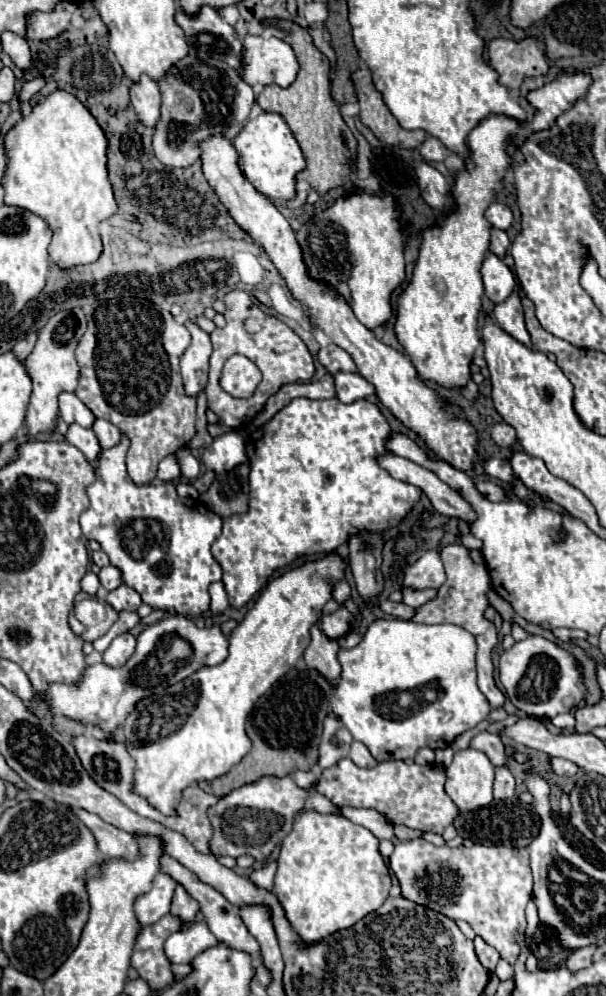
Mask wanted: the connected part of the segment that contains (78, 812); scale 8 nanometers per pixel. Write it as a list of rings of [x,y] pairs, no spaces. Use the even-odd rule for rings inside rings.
[[[74,809],[74,815],[92,831],[92,835],[98,843],[98,851],[104,857],[134,859],[138,855],[138,845],[130,833],[102,821],[98,815],[92,815],[84,809]]]

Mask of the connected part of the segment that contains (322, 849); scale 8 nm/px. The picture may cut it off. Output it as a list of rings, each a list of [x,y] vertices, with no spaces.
[[[308,811],[294,821],[290,835],[280,843],[274,895],[278,897],[286,919],[304,945],[316,945],[324,937],[352,927],[362,917],[376,911],[386,901],[390,887],[392,881],[384,859],[378,853],[378,839],[366,827],[352,823],[342,815],[322,815],[316,811]]]

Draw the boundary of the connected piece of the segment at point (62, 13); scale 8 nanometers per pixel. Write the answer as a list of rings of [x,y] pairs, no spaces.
[[[62,1],[50,13],[32,13],[28,15],[28,33],[26,39],[30,41],[48,41],[58,37],[68,29],[70,17],[76,11],[74,3]]]

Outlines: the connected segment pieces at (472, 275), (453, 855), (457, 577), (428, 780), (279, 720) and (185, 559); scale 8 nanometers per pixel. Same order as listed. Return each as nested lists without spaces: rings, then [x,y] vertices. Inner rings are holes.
[[[564,73],[554,83],[528,93],[528,103],[534,111],[532,121],[518,123],[504,115],[490,115],[470,133],[470,157],[466,169],[456,175],[452,197],[456,199],[456,211],[442,215],[440,225],[424,231],[420,257],[414,267],[410,285],[398,297],[396,337],[410,355],[416,371],[422,379],[430,379],[438,385],[460,389],[470,379],[470,365],[476,347],[480,345],[480,315],[482,315],[482,277],[480,267],[488,253],[490,223],[484,217],[494,193],[502,187],[502,177],[512,165],[512,157],[506,153],[506,143],[512,137],[528,137],[534,131],[548,129],[556,117],[572,107],[572,103],[586,95],[590,77],[584,73]]]
[[[422,837],[400,841],[390,855],[390,869],[400,881],[402,897],[418,905],[426,905],[454,921],[466,921],[476,935],[498,949],[500,957],[514,963],[520,953],[520,943],[526,929],[526,905],[532,899],[532,873],[528,849],[504,847],[504,845],[474,845],[474,847],[436,847]],[[442,871],[454,873],[458,891],[430,885],[428,875],[442,875]]]
[[[446,545],[440,551],[444,569],[446,569],[446,583],[438,589],[438,597],[432,599],[430,603],[418,607],[416,615],[412,621],[416,623],[452,623],[452,625],[460,625],[464,627],[468,633],[474,635],[476,643],[478,643],[478,653],[476,653],[476,665],[478,665],[478,687],[480,691],[486,695],[486,699],[490,701],[490,705],[494,709],[500,709],[504,705],[504,693],[496,687],[494,683],[494,667],[492,667],[492,659],[490,659],[490,651],[496,645],[498,637],[496,637],[496,627],[492,621],[484,619],[484,611],[488,607],[488,589],[490,589],[490,575],[486,571],[484,565],[478,565],[470,559],[470,551],[464,545]]]
[[[342,759],[338,761],[338,765],[324,769],[320,781],[316,783],[316,789],[326,795],[336,807],[364,807],[364,809],[376,809],[380,815],[384,815],[390,823],[394,825],[406,825],[412,829],[420,829],[420,831],[432,831],[442,835],[444,827],[450,825],[456,815],[460,813],[458,807],[454,805],[454,801],[450,801],[448,793],[444,791],[444,781],[446,781],[446,771],[440,765],[406,765],[404,761],[382,761],[378,767],[374,769],[362,769],[356,767],[350,759]]]
[[[308,669],[288,671],[280,683],[256,701],[252,713],[248,715],[248,737],[252,741],[252,751],[236,767],[232,767],[230,773],[210,783],[200,783],[200,789],[222,799],[226,793],[266,775],[286,777],[294,771],[310,771],[318,763],[322,721],[326,719],[332,693],[334,687],[318,671],[312,671],[312,681]]]
[[[122,437],[122,441],[100,453],[98,465],[94,469],[96,479],[92,485],[86,487],[86,495],[90,499],[88,509],[80,515],[80,527],[86,539],[96,539],[102,547],[102,551],[108,555],[110,565],[118,567],[122,571],[122,579],[128,587],[136,589],[144,603],[148,603],[154,609],[164,609],[170,615],[186,615],[186,617],[198,617],[204,615],[210,607],[210,595],[208,585],[214,581],[220,581],[222,569],[218,561],[214,559],[210,547],[222,533],[222,517],[218,517],[214,511],[206,509],[196,499],[184,499],[176,493],[176,487],[172,483],[160,483],[160,485],[136,485],[126,475],[124,457],[128,451],[128,439]]]

